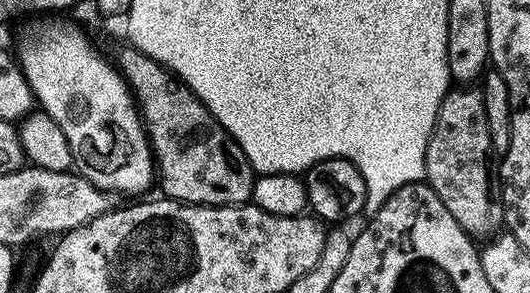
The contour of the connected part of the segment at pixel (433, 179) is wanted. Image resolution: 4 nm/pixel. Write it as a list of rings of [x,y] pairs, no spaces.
[[[471,84],[448,89],[425,148],[425,164],[427,185],[441,196],[441,204],[449,208],[453,220],[472,239],[487,240],[504,229],[503,183],[499,181],[499,162],[485,120],[482,89]]]

